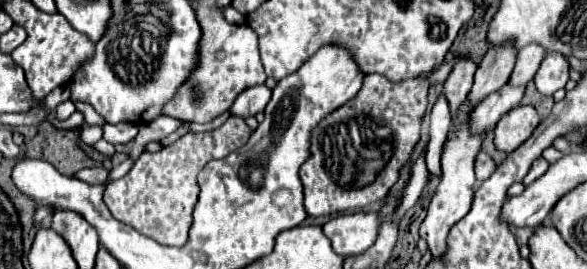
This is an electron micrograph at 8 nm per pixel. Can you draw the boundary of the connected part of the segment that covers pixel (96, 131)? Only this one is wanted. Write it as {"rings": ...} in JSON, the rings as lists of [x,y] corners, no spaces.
{"rings":[[[81,125],[81,135],[79,139],[85,143],[85,145],[95,145],[99,139],[103,137],[103,127],[99,125]]]}

